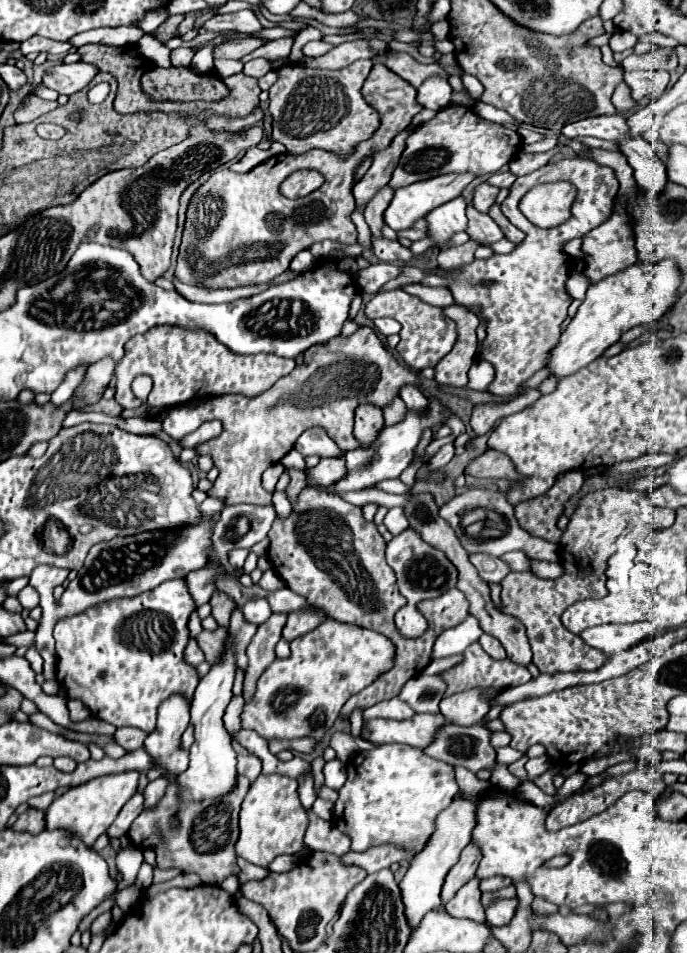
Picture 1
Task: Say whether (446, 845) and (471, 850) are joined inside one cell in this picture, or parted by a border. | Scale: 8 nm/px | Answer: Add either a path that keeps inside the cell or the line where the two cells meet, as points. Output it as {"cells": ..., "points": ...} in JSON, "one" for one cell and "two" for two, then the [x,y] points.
{"cells":"two","points":[[442,905],[441,891],[446,876],[448,875],[448,872],[450,872],[450,870],[458,863],[461,851],[464,850],[464,848],[471,841]]}

